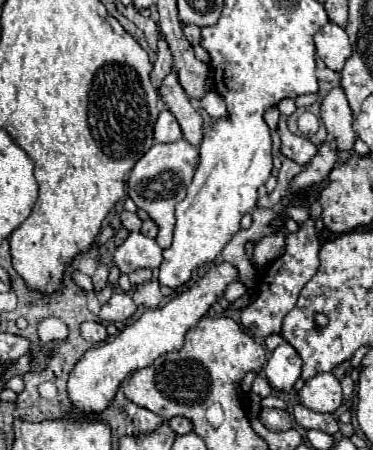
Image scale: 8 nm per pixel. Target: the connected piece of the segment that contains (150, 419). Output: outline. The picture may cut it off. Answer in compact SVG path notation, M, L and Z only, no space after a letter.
M139 408L137 414L133 416L133 424L139 428L139 432L153 432L163 424L163 418L149 412L147 408Z

